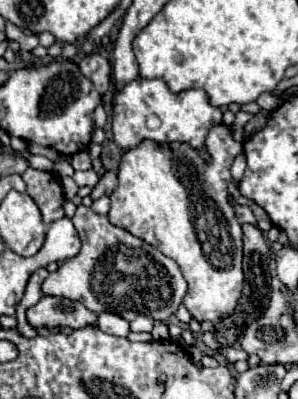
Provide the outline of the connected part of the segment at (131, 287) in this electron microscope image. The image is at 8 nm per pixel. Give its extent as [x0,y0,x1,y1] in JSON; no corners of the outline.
[42,205,186,321]

